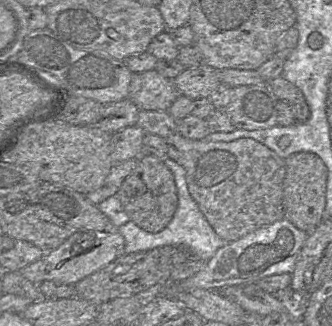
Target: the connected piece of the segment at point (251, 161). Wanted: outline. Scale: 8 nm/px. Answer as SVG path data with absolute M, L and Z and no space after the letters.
M178 132L164 138L168 157L186 171L192 198L214 229L226 242L236 241L256 229L284 218L284 159L252 138L230 142L189 139Z

